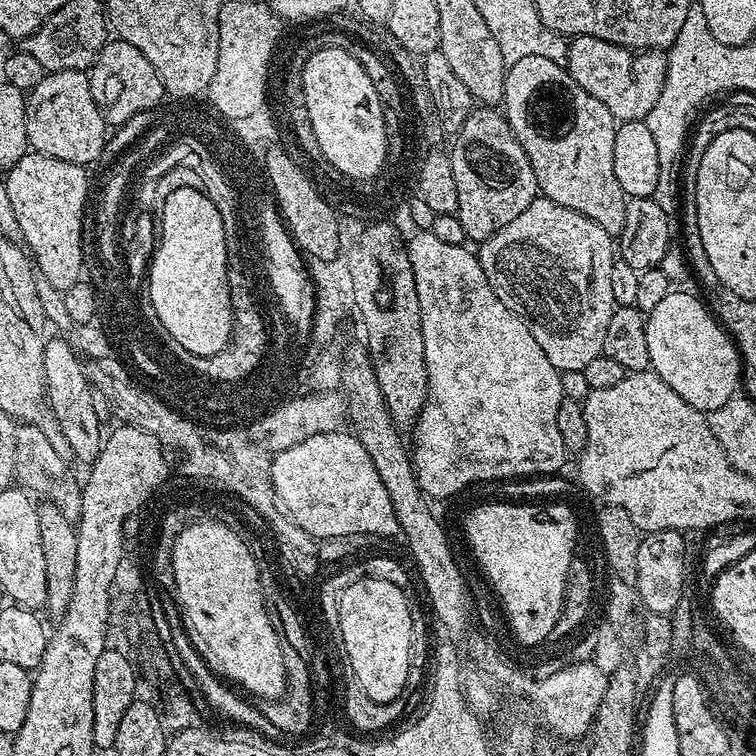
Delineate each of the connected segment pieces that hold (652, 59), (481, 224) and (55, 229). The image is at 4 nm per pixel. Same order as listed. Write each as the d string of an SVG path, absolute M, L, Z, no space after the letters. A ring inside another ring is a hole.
M573 36L568 40L566 67L574 82L586 94L594 94L618 122L648 117L650 110L654 110L654 102L658 102L662 82L666 82L667 65L665 53L660 50L636 51L593 36Z
M492 106L473 107L470 118L455 133L456 145L450 148L454 182L458 186L458 210L456 217L462 222L462 230L469 241L482 242L502 226L514 222L530 202L538 195L534 166L526 158L526 150L514 138L503 111Z
M29 150L13 168L7 169L3 177L21 228L23 243L34 261L35 271L56 288L72 284L80 265L79 227L85 223L86 214L78 210L76 204L72 204L74 165L74 162L62 162L62 158L50 158L41 152Z

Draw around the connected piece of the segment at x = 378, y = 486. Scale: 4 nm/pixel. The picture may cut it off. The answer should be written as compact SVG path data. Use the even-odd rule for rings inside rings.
M341 430L339 432L327 432L326 434L314 434L307 437L304 442L298 442L298 446L290 446L283 450L273 460L272 464L272 488L279 500L283 511L290 513L294 523L297 523L302 530L308 532L308 535L317 541L338 538L339 536L362 536L371 538L371 536L396 536L401 535L398 514L394 514L394 502L390 502L390 494L386 494L386 486L382 486L382 478L378 478L378 470L374 470L374 462L370 462L370 454L366 454L366 446L351 431Z

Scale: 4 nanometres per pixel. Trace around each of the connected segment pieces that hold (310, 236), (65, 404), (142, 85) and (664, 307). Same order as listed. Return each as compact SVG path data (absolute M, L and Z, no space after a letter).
M272 153L271 165L267 168L270 182L276 181L279 192L279 213L292 235L292 241L305 257L316 262L329 261L341 253L340 234L342 223L336 217L332 204L312 185L312 180L307 176L301 165L285 160L279 153Z
M49 339L44 346L44 377L48 391L48 404L54 418L58 418L62 434L68 443L69 453L84 463L91 465L99 456L102 443L100 434L100 412L96 409L97 397L87 380L85 365L80 364L76 352L64 340Z
M119 38L104 45L96 61L92 63L88 81L94 94L94 102L102 114L105 125L108 126L130 123L135 116L150 111L166 96L164 83L154 66L146 62L146 54L142 54L142 50L134 50L134 46Z
M673 290L654 306L654 310L646 316L646 347L650 349L651 371L658 373L662 382L682 398L682 402L690 402L694 410L710 413L718 410L718 406L726 406L732 396L737 395L742 384L742 361L740 353L732 342L732 337L724 330L724 325L696 296L688 292Z

